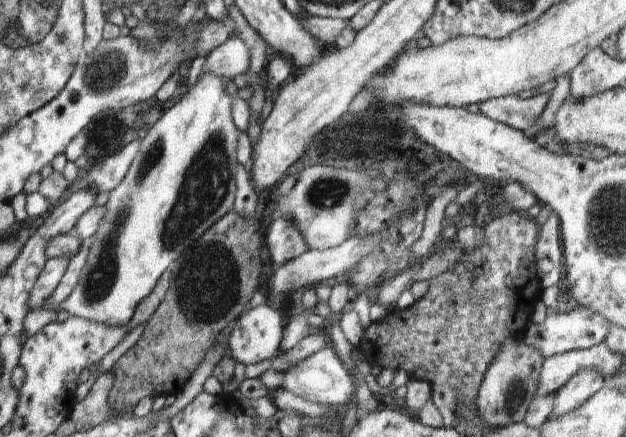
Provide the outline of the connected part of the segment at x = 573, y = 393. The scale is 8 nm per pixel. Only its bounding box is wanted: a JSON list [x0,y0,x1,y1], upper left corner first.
[553,368,604,417]

